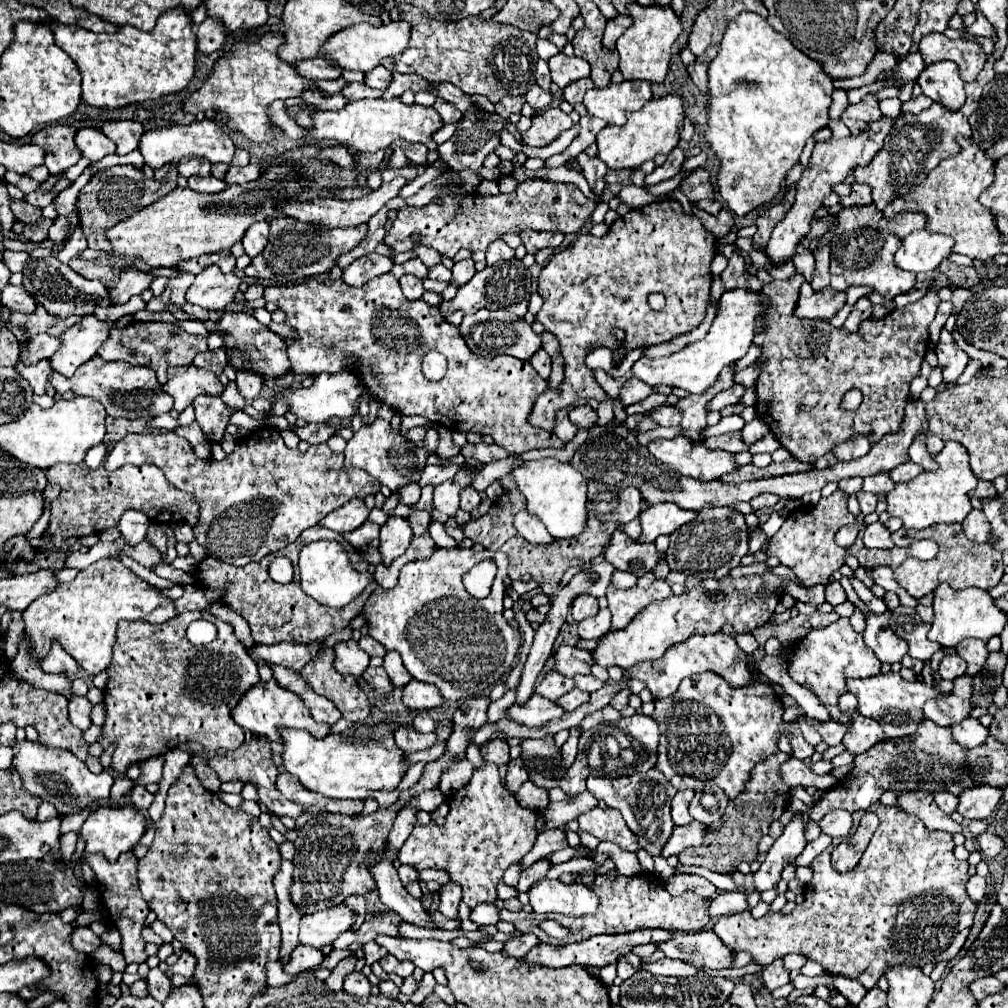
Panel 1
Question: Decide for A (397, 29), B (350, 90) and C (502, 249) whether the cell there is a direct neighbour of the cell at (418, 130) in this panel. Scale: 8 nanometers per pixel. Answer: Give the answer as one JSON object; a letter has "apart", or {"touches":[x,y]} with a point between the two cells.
{"A":"apart","B":{"touches":[364,98]},"C":"apart"}

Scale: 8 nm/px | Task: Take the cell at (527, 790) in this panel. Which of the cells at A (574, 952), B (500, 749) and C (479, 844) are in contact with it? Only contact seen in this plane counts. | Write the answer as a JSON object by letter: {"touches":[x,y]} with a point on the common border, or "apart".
{"A":"apart","B":"apart","C":{"touches":[522,805]}}

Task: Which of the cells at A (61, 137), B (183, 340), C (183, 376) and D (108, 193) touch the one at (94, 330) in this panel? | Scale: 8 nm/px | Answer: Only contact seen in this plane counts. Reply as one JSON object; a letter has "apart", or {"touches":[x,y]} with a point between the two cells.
{"A":"apart","B":{"touches":[105,340]},"C":"apart","D":"apart"}

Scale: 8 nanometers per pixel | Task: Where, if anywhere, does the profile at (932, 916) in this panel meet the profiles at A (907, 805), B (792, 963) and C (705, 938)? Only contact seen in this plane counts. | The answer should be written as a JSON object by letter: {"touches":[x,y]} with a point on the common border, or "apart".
{"A":{"touches":[923,822]},"B":{"touches":[795,953]},"C":{"touches":[721,940]}}

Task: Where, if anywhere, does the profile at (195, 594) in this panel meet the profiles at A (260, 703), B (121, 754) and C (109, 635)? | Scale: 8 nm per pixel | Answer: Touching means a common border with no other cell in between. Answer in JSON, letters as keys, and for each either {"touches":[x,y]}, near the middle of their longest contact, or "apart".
{"A":"apart","B":{"touches":[191,610]},"C":{"touches":[174,608]}}

